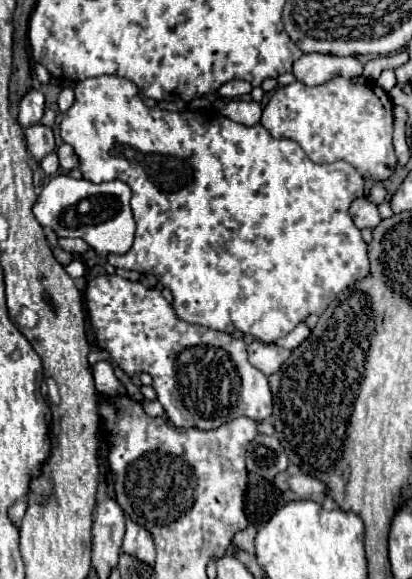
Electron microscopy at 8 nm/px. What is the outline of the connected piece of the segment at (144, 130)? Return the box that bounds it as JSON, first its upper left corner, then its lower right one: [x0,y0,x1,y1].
[61,76,369,342]

